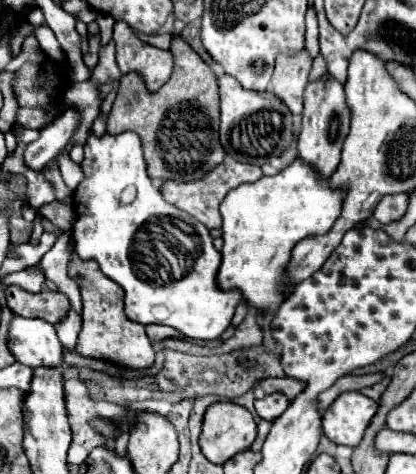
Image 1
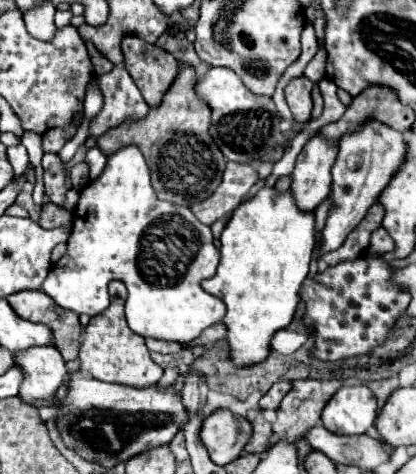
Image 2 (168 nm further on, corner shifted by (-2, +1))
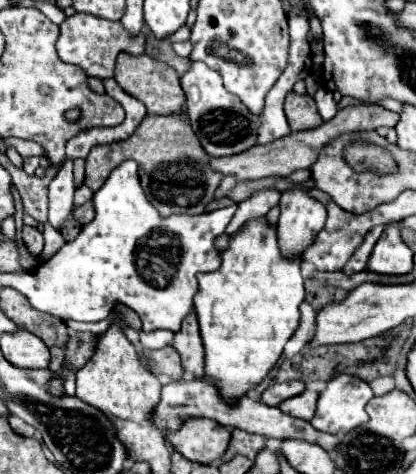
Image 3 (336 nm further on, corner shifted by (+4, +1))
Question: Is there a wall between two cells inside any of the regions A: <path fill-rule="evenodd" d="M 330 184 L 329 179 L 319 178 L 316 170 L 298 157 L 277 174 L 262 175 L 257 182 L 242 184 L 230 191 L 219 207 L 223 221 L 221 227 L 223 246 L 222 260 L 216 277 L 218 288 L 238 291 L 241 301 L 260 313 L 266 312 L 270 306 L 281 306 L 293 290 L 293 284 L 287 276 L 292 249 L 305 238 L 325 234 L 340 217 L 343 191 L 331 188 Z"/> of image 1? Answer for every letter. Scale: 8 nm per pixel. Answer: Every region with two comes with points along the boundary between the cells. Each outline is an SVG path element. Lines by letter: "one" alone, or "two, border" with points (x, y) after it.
A: one

